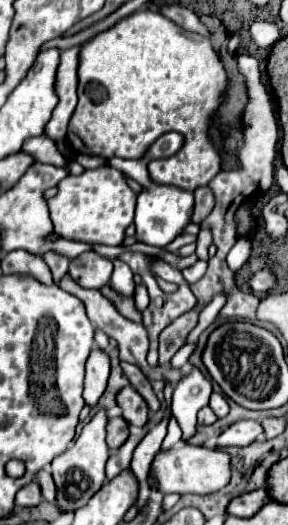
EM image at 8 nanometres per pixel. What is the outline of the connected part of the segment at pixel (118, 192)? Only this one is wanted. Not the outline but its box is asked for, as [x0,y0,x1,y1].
[47,166,137,246]

